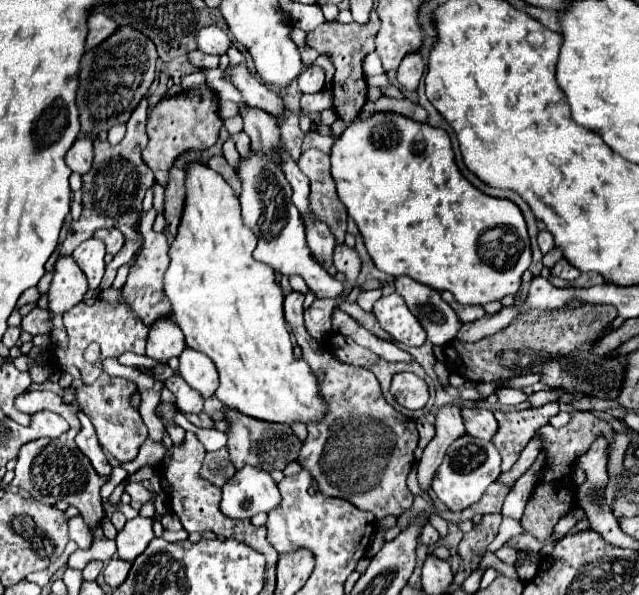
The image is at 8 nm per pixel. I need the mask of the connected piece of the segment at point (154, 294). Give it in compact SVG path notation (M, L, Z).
M150 209L142 221L140 221L140 233L144 237L144 245L142 245L142 251L140 255L132 261L130 265L130 273L128 273L128 281L126 285L122 287L122 295L126 297L128 301L128 307L146 323L146 325L152 325L158 317L162 315L168 315L170 313L170 301L164 293L164 283L162 283L162 277L166 273L166 267L170 265L170 257L168 257L168 239L164 233L156 233L152 229L152 223L154 223L154 217L158 213L154 209Z

